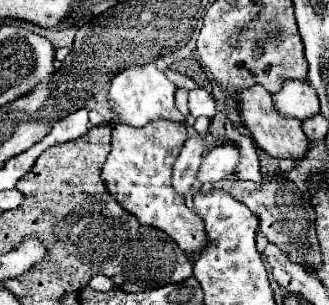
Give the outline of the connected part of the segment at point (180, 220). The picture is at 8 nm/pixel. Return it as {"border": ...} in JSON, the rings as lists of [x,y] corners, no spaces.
{"border":[[[163,119],[151,121],[151,125],[145,125],[145,129],[131,129],[131,125],[115,125],[111,153],[101,167],[101,177],[103,177],[103,183],[105,183],[107,191],[111,193],[111,197],[127,213],[135,215],[137,221],[143,225],[151,225],[155,229],[165,231],[189,257],[197,257],[209,245],[203,219],[199,215],[195,215],[191,209],[187,209],[185,199],[179,197],[171,187],[171,169],[173,169],[173,163],[185,143],[185,139],[187,139],[187,129],[181,123],[173,123],[173,121],[163,121]]]}

